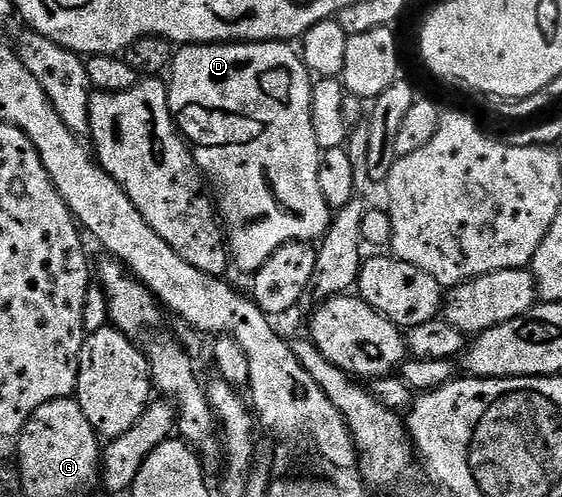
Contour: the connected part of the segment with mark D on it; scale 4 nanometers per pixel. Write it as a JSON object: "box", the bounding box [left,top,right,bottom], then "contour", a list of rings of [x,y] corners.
{"box":[166,42,324,276],"contour":[[[209,42],[199,46],[183,45],[173,55],[173,61],[168,67],[168,89],[166,99],[170,105],[170,112],[174,116],[174,124],[179,134],[188,143],[191,154],[194,155],[194,163],[204,175],[213,197],[216,199],[216,210],[220,215],[221,225],[224,227],[224,238],[228,243],[228,254],[232,259],[232,266],[246,276],[253,275],[255,270],[269,260],[272,252],[289,242],[313,243],[321,239],[324,234],[324,222],[322,226],[322,210],[324,203],[320,184],[317,180],[310,182],[302,178],[302,162],[317,159],[320,151],[316,144],[316,132],[312,132],[312,75],[302,62],[301,53],[293,50],[293,45],[284,42]]]}

